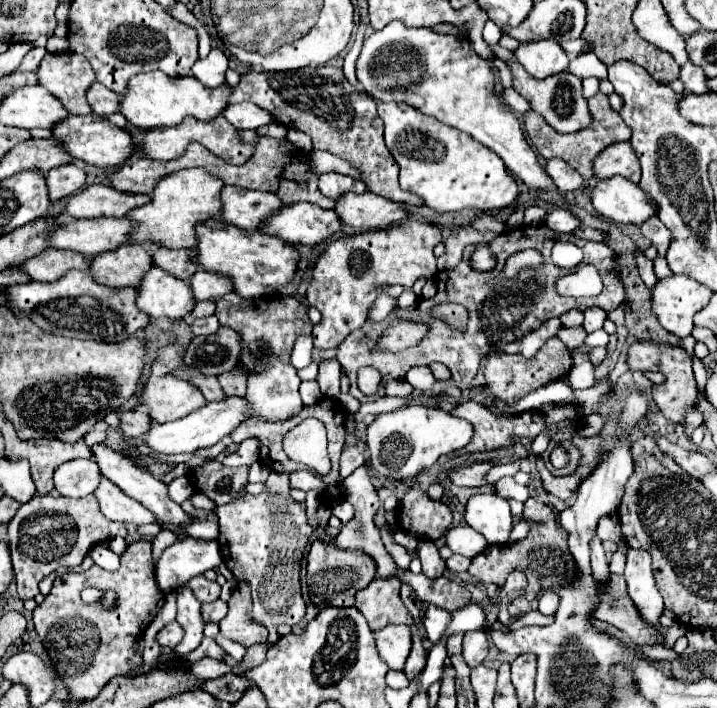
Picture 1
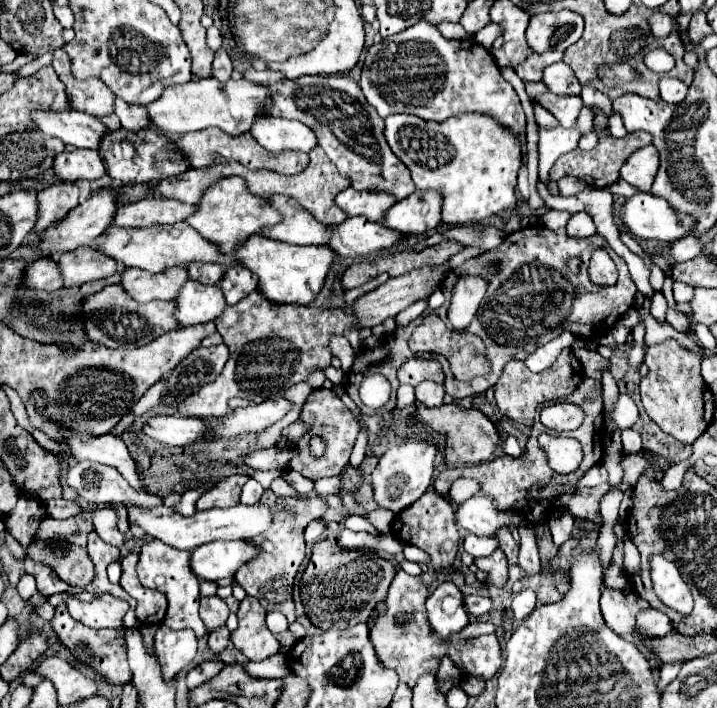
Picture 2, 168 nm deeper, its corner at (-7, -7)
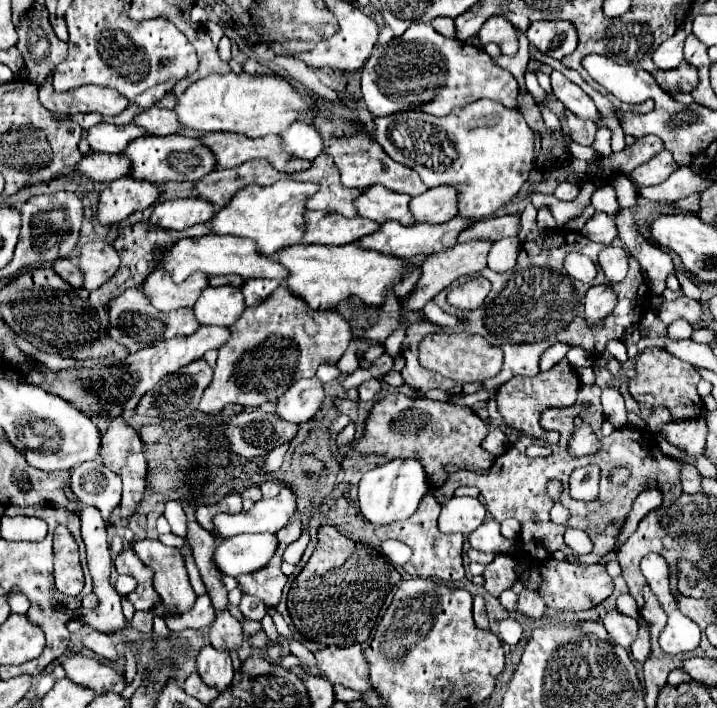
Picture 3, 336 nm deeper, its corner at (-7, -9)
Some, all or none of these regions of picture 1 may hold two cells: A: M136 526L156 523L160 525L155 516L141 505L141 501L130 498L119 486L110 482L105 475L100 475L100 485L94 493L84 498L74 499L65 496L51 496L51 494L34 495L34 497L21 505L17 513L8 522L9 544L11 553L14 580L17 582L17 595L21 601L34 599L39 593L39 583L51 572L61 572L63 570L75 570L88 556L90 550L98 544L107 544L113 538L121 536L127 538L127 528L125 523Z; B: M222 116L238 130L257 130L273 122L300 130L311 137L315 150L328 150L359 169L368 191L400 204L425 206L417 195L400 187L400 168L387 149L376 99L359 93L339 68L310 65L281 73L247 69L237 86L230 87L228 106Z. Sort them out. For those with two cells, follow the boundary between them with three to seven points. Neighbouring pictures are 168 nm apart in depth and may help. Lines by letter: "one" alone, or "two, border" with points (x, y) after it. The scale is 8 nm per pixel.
A: two, border (94, 493), (93, 495), (100, 511), (108, 519), (124, 523)
B: two, border (228, 105), (245, 100), (255, 103), (265, 109), (275, 121)

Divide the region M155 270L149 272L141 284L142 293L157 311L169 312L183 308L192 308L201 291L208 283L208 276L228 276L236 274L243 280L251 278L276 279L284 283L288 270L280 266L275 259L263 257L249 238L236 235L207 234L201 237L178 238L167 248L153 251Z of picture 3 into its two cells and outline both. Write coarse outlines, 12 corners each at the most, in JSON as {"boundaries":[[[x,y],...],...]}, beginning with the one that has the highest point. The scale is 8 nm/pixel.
{"boundaries":[[[207,234],[153,251],[155,270],[276,279],[288,270],[249,238]],[[153,270],[139,289],[157,311],[192,308],[208,276]]]}

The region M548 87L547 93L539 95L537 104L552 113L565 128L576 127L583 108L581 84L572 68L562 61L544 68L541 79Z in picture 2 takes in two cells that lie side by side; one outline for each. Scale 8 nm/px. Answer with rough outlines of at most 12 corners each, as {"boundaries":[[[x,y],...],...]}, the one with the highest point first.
{"boundaries":[[[562,61],[541,79],[555,95],[581,95],[581,84]],[[550,90],[537,104],[565,128],[576,127],[583,108],[580,96]]]}

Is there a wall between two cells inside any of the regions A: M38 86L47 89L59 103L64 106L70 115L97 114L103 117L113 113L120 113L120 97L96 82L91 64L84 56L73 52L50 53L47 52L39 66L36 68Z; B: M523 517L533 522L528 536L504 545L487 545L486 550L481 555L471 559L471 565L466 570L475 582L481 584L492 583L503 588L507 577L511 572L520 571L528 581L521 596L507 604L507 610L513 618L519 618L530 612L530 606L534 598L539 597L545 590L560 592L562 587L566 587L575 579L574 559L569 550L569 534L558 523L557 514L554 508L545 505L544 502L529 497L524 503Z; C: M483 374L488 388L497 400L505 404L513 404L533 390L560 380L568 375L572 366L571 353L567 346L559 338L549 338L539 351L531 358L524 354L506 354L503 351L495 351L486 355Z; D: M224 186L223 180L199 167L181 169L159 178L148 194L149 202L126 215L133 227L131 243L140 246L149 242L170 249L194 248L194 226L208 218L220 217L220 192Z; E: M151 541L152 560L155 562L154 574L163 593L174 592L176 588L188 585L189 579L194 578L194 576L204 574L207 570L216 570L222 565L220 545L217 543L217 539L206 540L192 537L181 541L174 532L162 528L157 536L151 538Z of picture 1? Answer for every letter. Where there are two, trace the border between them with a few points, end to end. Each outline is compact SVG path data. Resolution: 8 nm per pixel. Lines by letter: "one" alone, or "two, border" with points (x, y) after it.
A: two, border (95, 81), (91, 83), (84, 93), (92, 112)
B: one
C: one
D: one
E: two, border (178, 540), (169, 545), (155, 562)

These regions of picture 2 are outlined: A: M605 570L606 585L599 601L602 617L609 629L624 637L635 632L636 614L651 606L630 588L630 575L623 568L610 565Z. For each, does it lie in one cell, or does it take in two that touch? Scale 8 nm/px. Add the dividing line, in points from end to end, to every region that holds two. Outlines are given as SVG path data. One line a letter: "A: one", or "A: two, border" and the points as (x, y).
A: two, border (605, 588), (610, 587), (623, 591), (630, 589)

